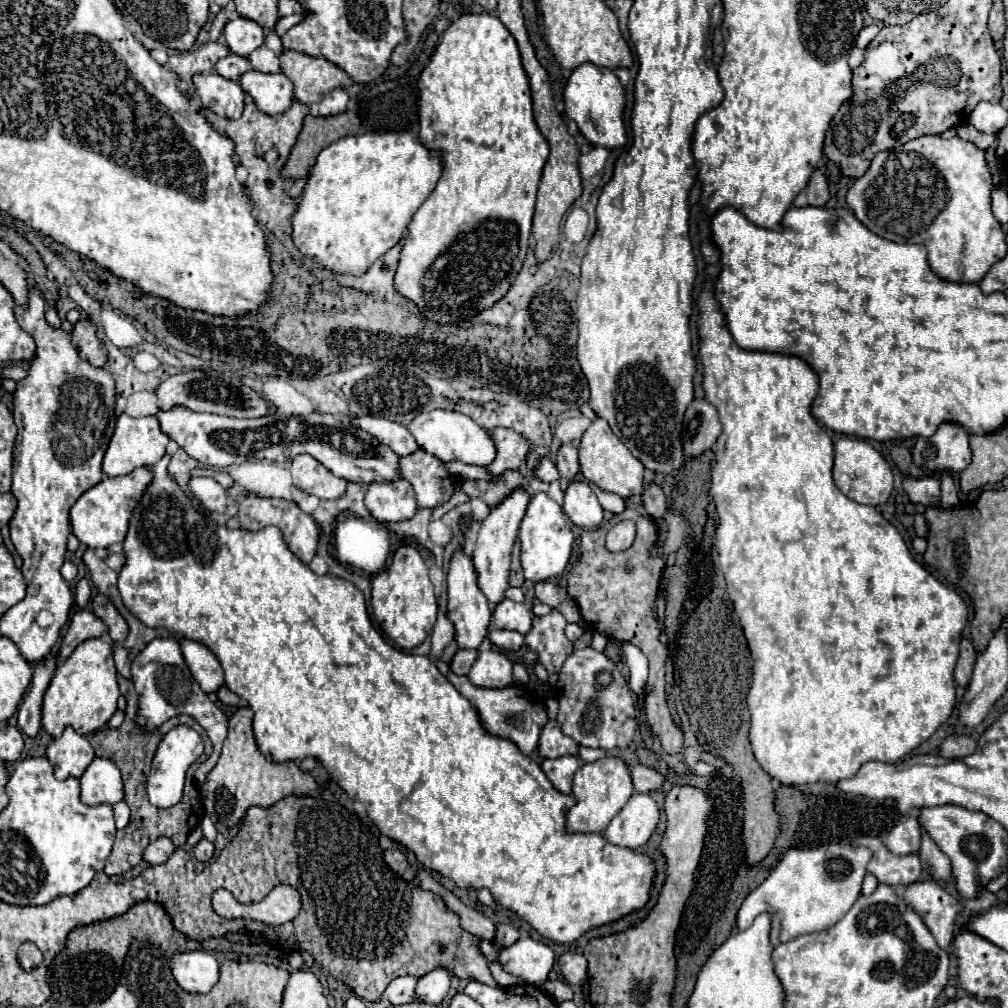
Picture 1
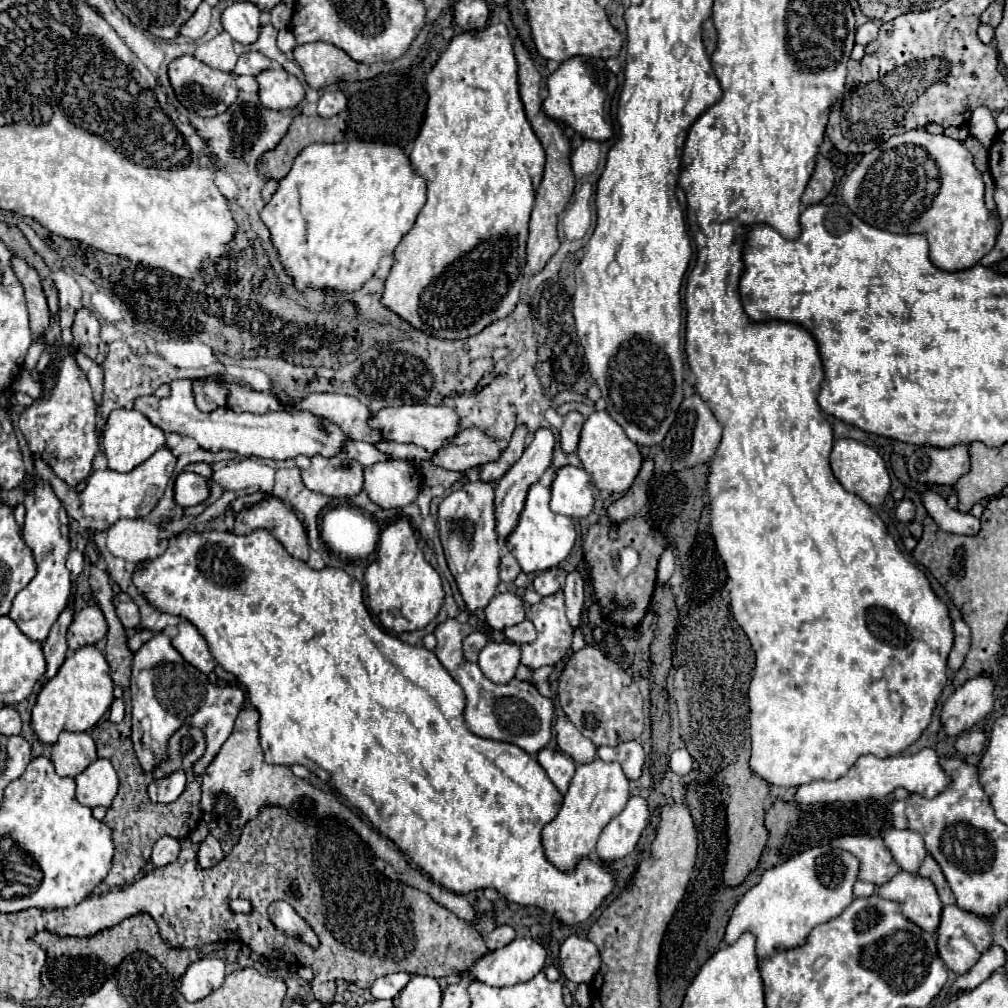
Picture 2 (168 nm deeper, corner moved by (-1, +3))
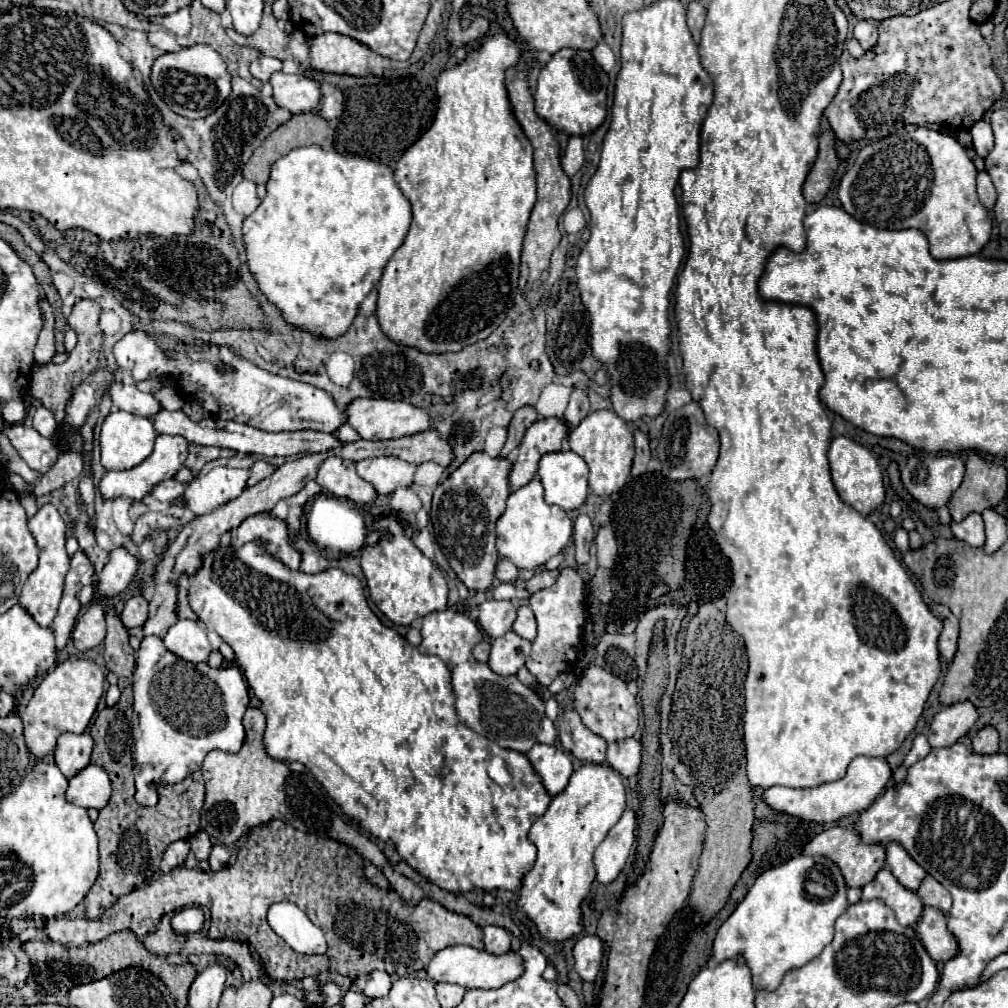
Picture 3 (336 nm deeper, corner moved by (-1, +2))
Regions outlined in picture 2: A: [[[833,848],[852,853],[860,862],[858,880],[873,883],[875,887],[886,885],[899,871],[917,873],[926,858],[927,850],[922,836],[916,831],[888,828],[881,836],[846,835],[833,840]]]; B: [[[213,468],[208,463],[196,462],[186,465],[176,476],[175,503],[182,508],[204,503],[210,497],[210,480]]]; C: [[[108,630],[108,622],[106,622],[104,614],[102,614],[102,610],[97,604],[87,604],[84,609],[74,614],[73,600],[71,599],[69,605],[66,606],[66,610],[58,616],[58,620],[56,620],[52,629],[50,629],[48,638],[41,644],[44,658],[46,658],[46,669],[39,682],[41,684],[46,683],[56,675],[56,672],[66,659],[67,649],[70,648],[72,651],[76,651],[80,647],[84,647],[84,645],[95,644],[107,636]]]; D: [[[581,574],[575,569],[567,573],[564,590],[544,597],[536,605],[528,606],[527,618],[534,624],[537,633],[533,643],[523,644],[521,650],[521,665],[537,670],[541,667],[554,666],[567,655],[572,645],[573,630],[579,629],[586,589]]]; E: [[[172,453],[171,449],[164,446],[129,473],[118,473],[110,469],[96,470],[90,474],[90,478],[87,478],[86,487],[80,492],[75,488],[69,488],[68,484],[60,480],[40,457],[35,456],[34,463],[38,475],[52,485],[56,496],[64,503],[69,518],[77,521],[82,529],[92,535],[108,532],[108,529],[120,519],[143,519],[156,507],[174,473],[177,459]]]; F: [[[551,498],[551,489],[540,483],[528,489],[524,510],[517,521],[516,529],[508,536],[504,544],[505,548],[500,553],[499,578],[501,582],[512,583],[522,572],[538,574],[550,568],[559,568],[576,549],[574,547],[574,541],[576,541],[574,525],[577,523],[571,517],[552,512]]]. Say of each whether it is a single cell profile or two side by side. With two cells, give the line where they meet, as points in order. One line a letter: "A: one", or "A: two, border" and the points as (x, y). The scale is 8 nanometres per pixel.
A: two, border (882, 835), (885, 846), (901, 869)
B: two, border (183, 472), (197, 472), (209, 481)
C: two, border (73, 613), (71, 623), (67, 627), (65, 635), (68, 648)
D: two, border (563, 591), (564, 611), (572, 630)
E: one
F: two, border (505, 548), (516, 559), (522, 571)

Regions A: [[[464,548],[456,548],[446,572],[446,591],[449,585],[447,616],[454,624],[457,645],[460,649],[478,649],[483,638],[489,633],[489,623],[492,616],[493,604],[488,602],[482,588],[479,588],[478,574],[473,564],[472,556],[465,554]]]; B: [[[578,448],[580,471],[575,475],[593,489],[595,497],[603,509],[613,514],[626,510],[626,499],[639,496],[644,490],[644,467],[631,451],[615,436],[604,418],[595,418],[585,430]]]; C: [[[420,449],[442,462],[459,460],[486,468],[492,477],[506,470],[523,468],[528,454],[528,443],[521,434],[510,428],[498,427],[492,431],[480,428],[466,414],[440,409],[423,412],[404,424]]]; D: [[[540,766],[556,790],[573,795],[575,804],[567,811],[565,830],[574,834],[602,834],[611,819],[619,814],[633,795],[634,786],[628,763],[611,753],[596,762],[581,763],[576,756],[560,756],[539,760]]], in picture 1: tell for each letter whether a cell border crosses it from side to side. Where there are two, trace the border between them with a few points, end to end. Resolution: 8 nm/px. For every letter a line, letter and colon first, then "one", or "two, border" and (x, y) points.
A: one
B: two, border (580, 470), (587, 479), (602, 489), (616, 493), (625, 499)
C: two, border (491, 431), (490, 439), (494, 445), (495, 452), (494, 457), (486, 467)
D: two, border (581, 763), (572, 778), (572, 794)

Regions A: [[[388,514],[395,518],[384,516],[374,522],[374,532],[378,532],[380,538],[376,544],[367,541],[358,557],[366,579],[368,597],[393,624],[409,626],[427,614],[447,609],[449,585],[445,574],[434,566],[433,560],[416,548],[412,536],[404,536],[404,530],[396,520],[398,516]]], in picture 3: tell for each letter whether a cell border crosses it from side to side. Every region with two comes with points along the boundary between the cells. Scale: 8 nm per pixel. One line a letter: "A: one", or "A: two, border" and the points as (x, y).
A: one

